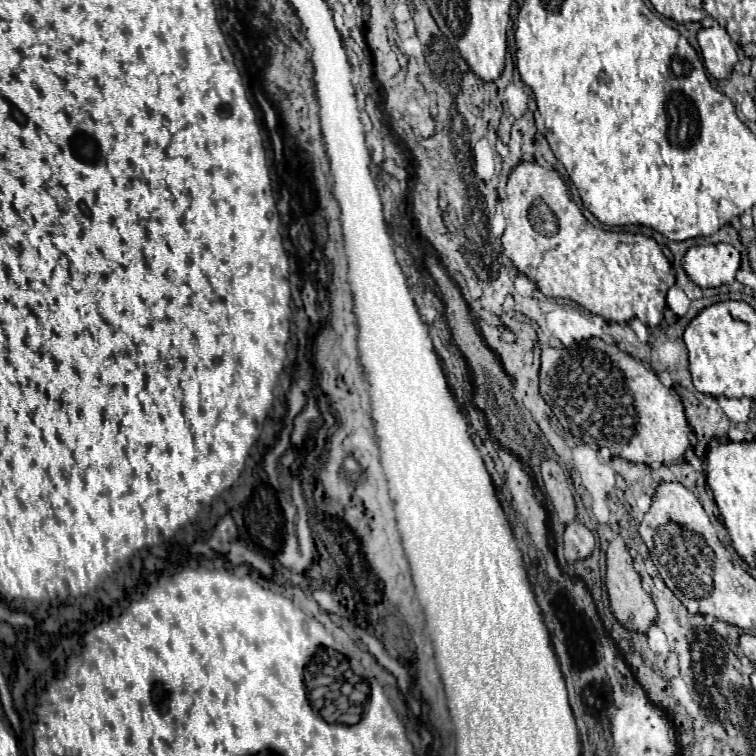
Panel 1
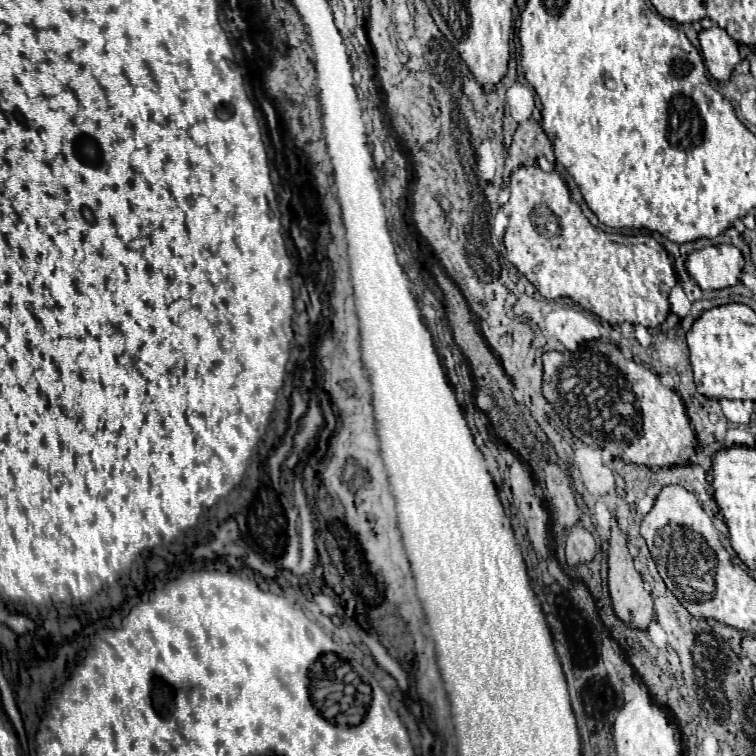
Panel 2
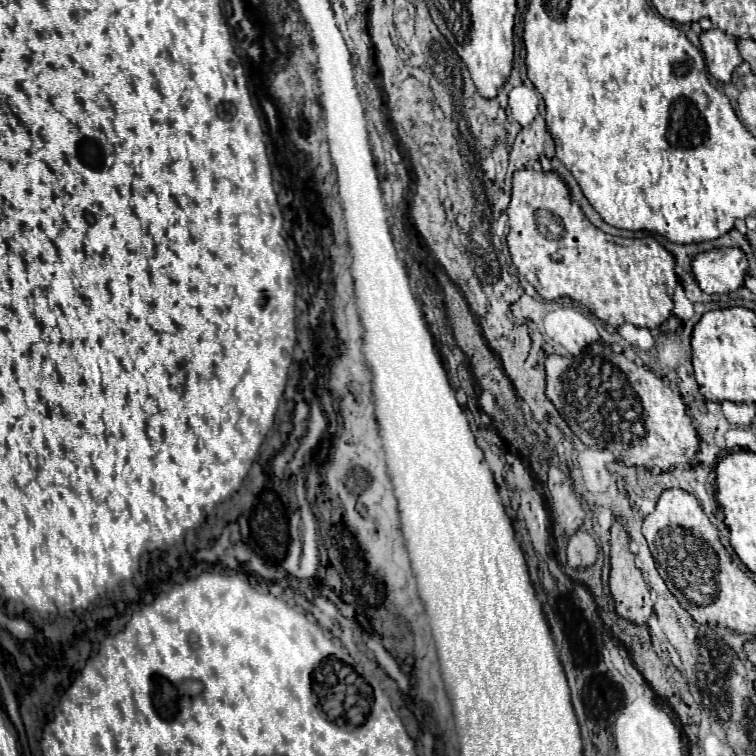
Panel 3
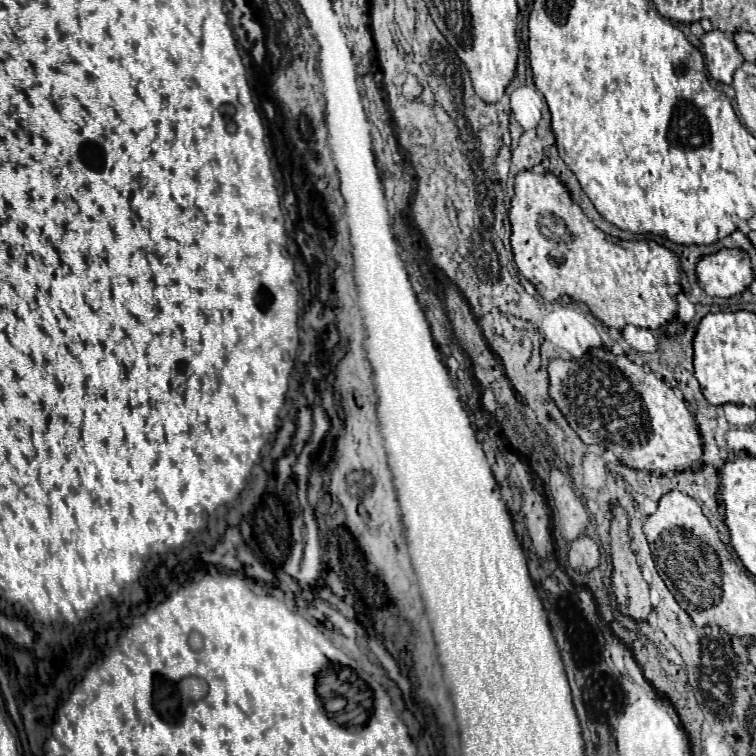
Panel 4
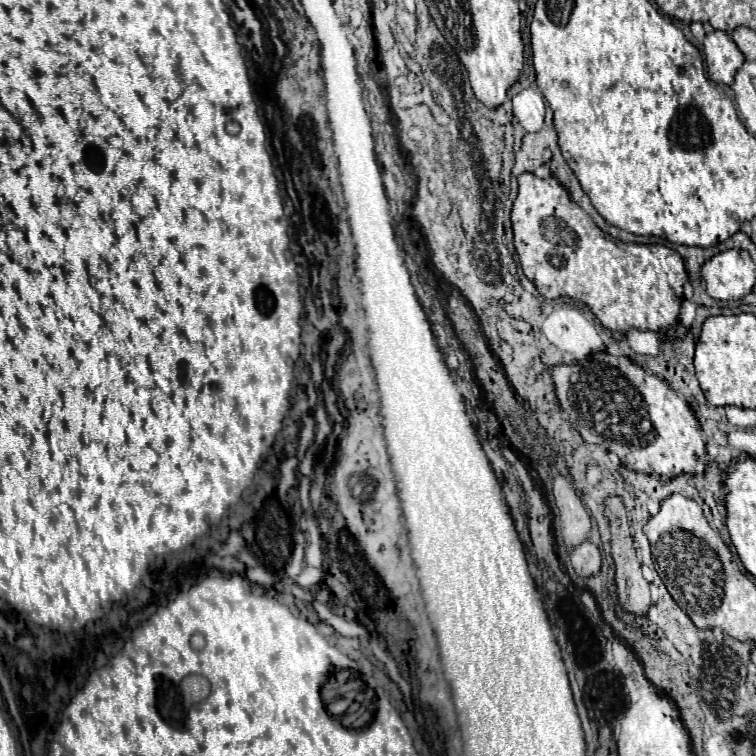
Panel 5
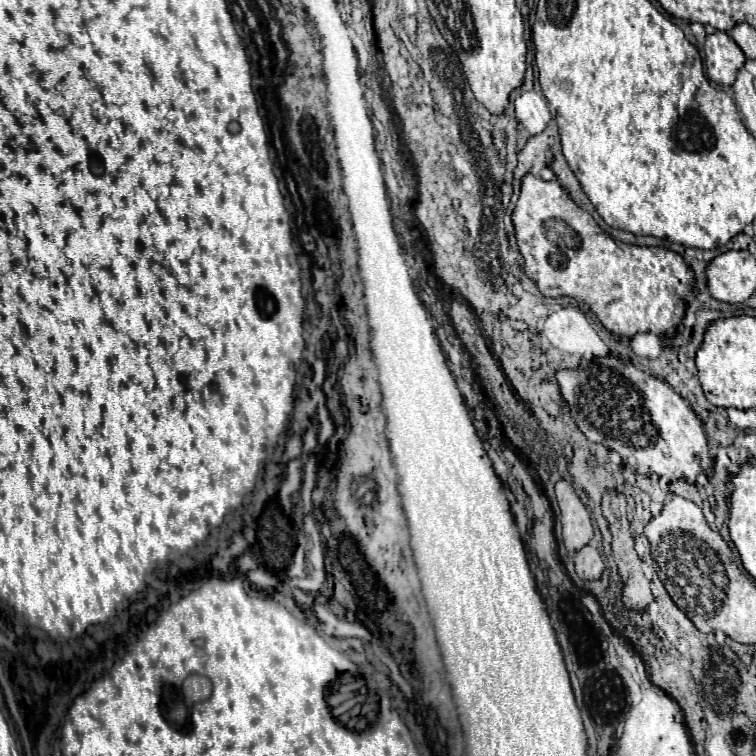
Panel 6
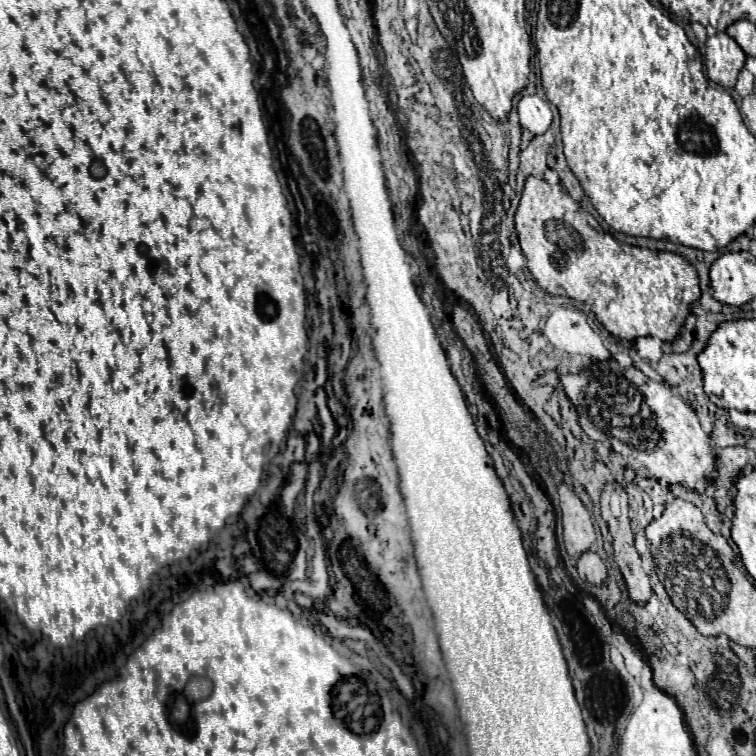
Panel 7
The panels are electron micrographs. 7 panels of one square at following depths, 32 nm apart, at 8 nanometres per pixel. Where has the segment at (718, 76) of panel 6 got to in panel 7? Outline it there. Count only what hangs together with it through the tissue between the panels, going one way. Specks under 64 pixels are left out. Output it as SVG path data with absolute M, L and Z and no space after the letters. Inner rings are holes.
M716 32L706 40L706 74L712 82L734 88L738 72L746 62L744 50L726 32Z

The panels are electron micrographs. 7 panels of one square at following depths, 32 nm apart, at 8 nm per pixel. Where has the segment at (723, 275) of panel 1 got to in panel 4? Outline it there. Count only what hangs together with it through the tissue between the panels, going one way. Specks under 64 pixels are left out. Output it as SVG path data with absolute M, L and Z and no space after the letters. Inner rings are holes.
M722 248L696 262L696 276L708 296L742 294L754 280L750 258L740 248Z

